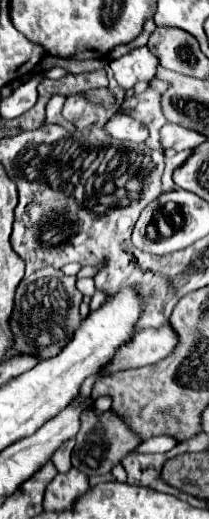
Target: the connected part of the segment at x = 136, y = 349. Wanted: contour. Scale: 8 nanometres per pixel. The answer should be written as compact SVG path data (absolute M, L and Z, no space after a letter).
M165 324L161 328L137 330L133 340L115 354L117 358L105 368L105 372L115 374L119 370L141 368L147 364L155 364L161 358L169 356L177 346L177 332Z

